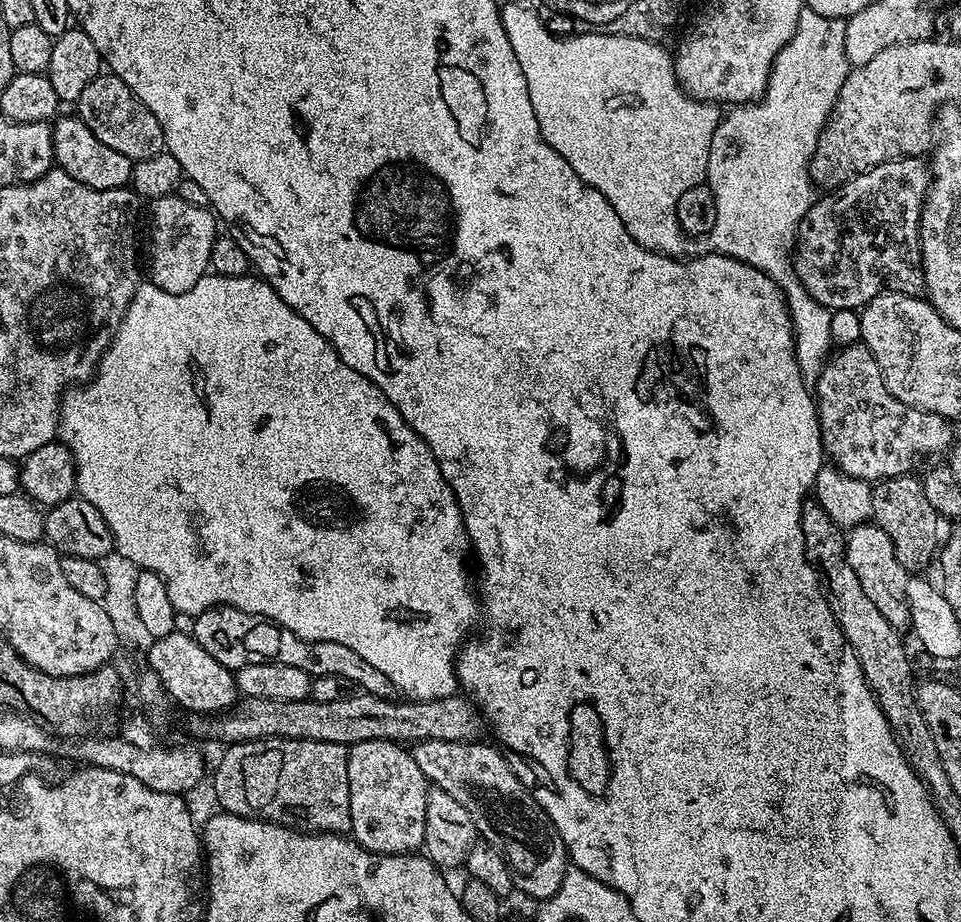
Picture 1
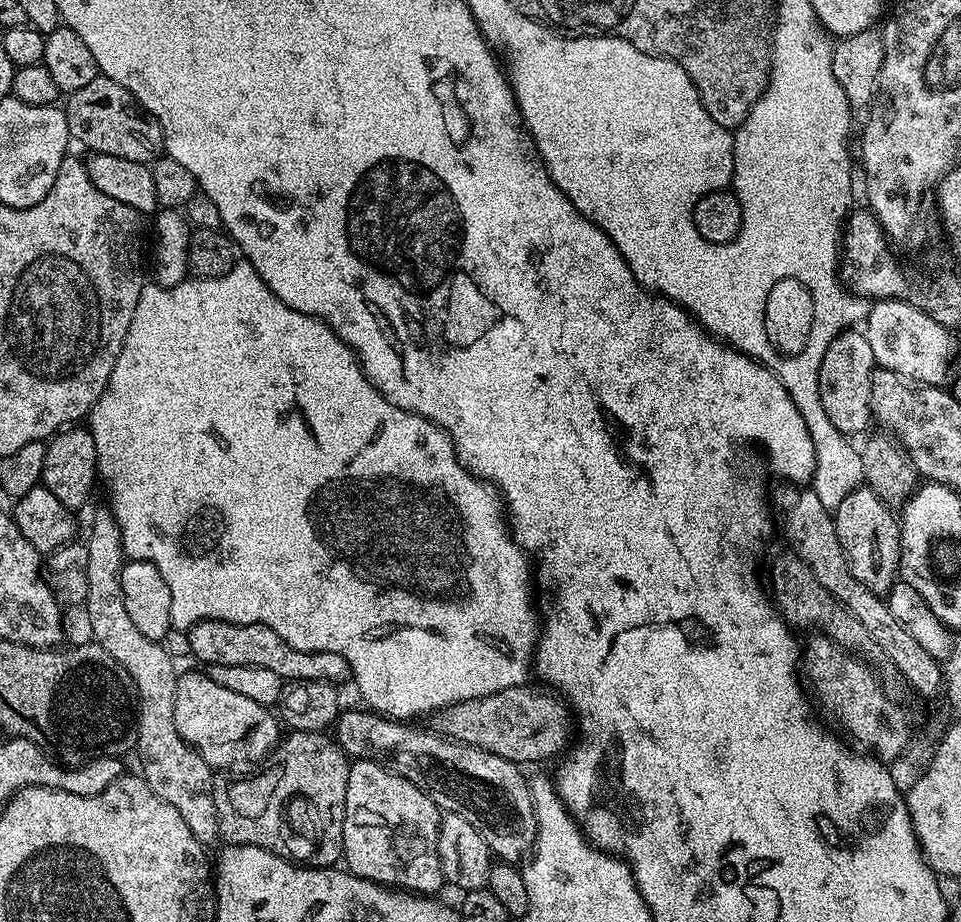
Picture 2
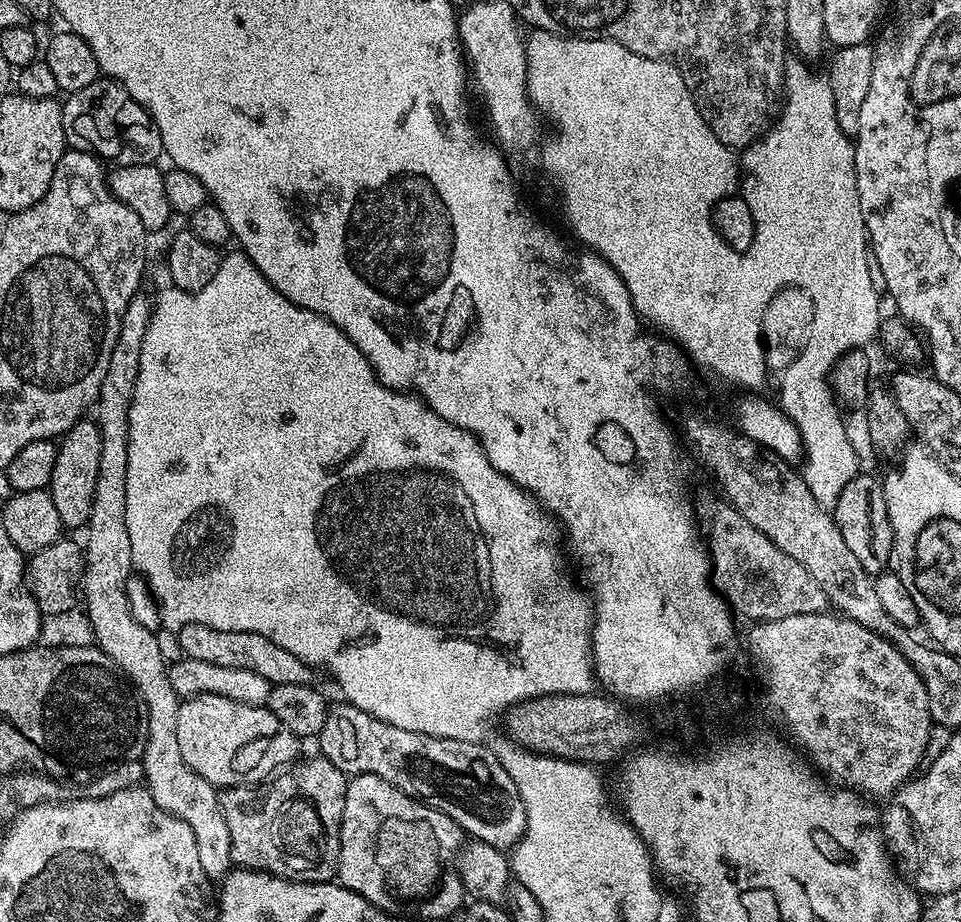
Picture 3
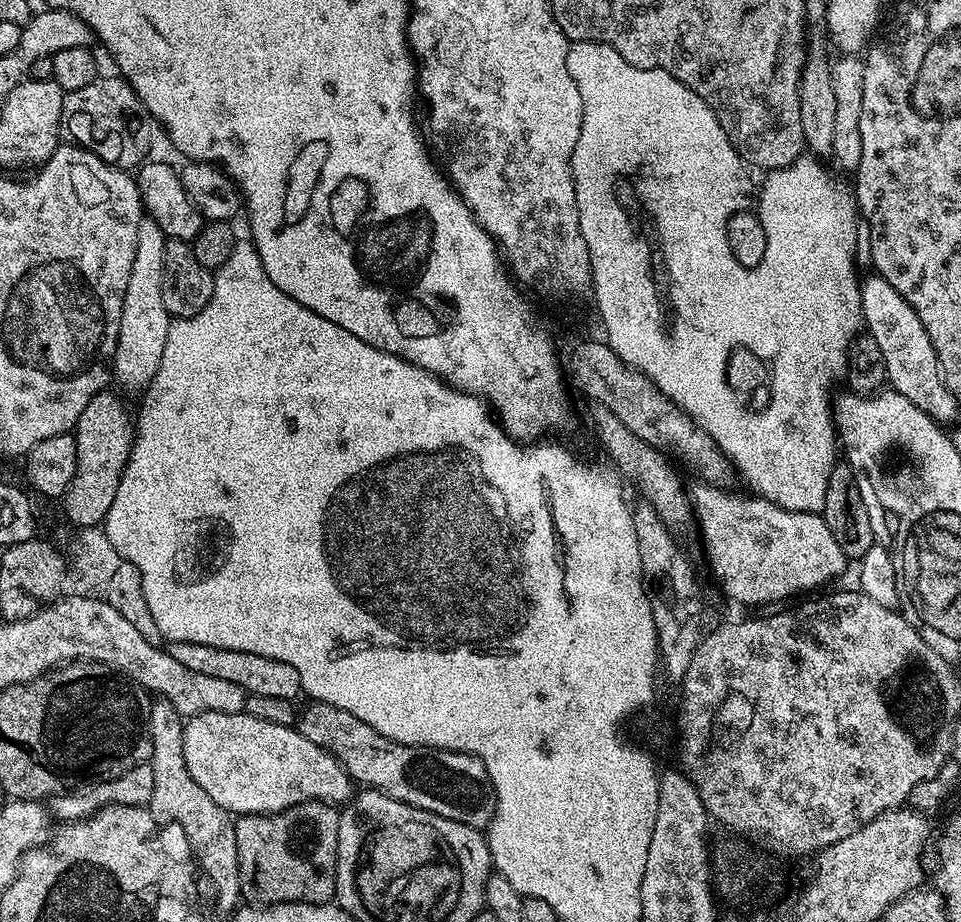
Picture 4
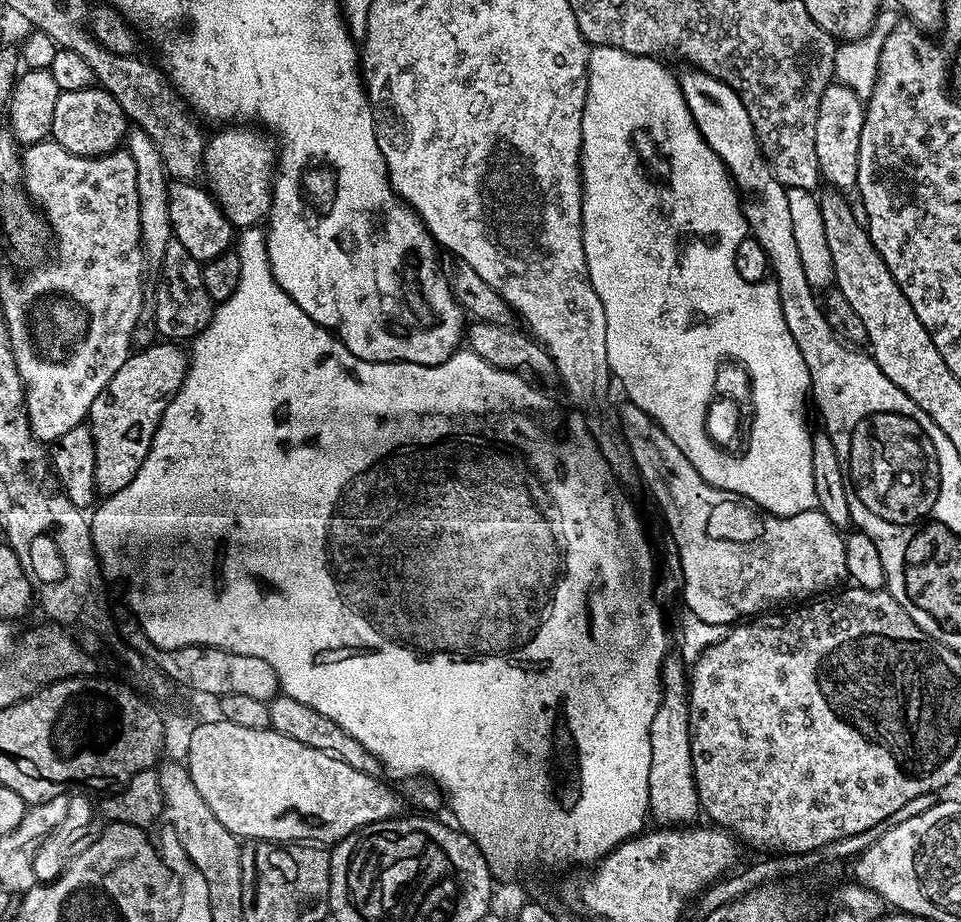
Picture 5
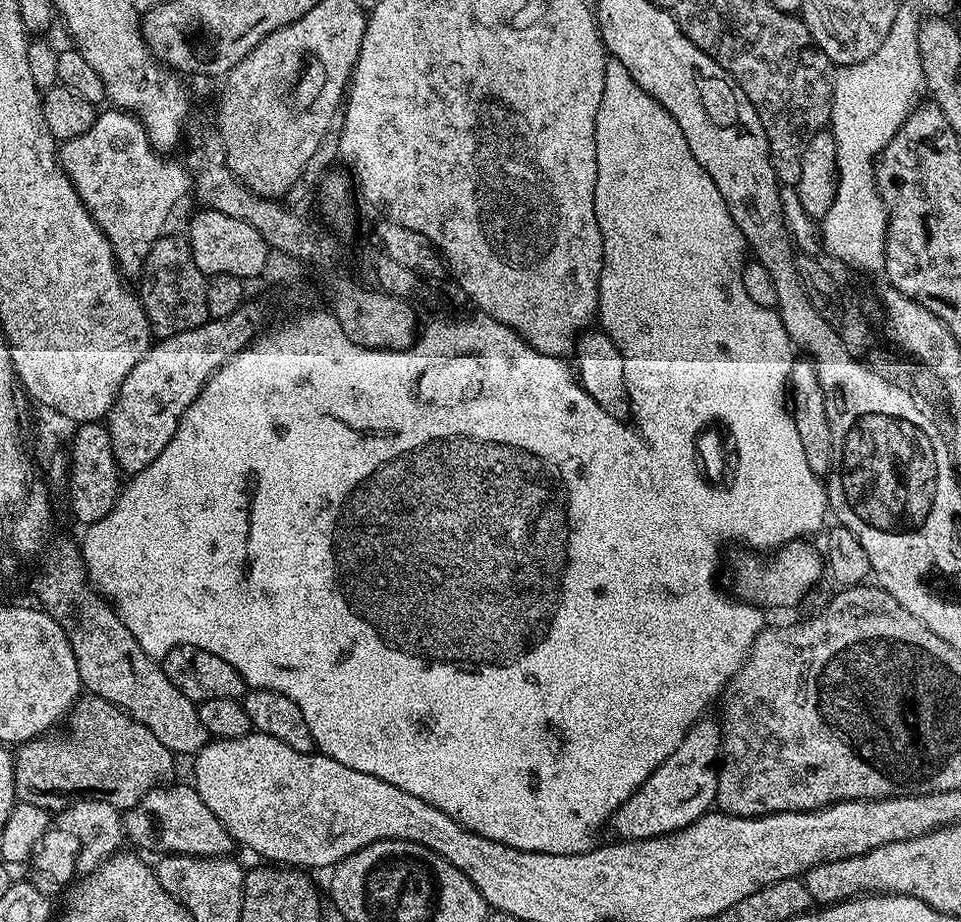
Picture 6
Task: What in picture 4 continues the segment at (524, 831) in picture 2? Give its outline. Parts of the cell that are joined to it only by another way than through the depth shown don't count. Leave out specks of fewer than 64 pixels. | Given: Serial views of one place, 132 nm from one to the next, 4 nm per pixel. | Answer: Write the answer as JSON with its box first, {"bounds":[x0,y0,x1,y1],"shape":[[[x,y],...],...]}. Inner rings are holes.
{"bounds":[298,702,496,829],"shape":[[[312,702],[309,705],[309,708],[299,717],[298,731],[306,738],[310,738],[314,746],[330,753],[357,785],[364,788],[377,788],[379,792],[385,792],[390,798],[433,812],[442,818],[462,822],[471,828],[487,829],[488,823],[492,821],[492,816],[496,812],[496,798],[488,771],[480,761],[480,757],[472,756],[468,752],[447,752],[444,748],[423,748],[413,744],[394,742],[378,734],[378,730],[362,722],[362,718],[354,718],[354,714],[338,706],[319,702]]]}

